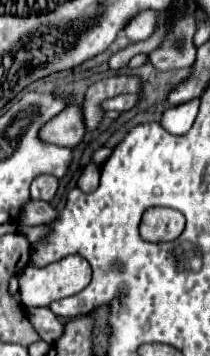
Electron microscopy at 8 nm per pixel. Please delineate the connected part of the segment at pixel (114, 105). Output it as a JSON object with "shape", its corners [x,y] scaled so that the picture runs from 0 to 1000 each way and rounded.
{"shape":[[[581,267],[581,272],[543,272],[486,289],[486,306],[543,306],[543,312],[600,312],[648,289],[648,267]]]}

